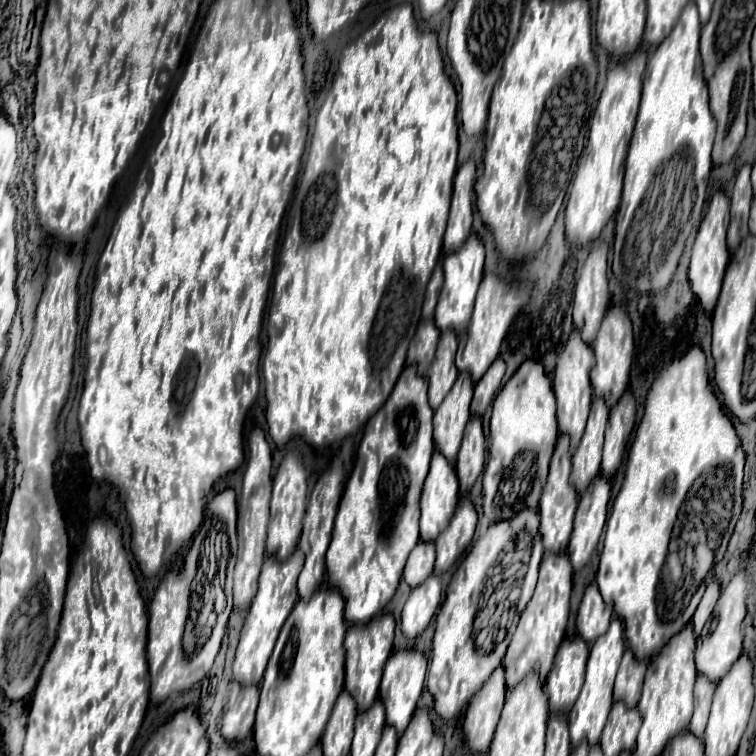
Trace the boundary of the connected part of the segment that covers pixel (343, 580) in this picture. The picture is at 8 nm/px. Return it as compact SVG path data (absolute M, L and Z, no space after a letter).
M408 364L402 374L398 376L398 382L386 400L386 404L368 420L368 426L364 426L364 436L360 440L356 462L350 472L350 478L346 482L342 502L334 520L334 532L332 542L326 552L326 572L328 582L336 586L344 600L346 600L346 622L350 624L366 624L370 618L380 614L388 600L394 596L396 586L400 582L406 558L410 550L420 540L418 534L418 514L420 514L420 496L422 486L428 474L430 456L434 452L434 440L432 440L432 408L428 406L426 398L428 380L418 374L416 366Z

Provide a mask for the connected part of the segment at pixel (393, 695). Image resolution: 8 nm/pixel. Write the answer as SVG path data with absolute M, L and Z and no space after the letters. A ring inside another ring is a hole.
M396 650L396 652L390 654L390 658L384 666L378 696L380 696L380 700L386 708L386 724L396 728L398 734L402 734L406 730L408 720L410 720L412 712L416 710L416 702L418 702L422 688L424 688L426 666L428 666L428 660L420 650Z

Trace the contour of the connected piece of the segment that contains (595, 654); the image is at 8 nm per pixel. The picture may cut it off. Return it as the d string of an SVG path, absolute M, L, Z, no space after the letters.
M614 614L606 634L602 634L590 646L590 656L588 656L588 666L586 666L586 680L584 680L584 686L582 686L582 692L580 692L576 704L572 706L572 710L568 714L572 746L578 746L580 740L588 740L590 746L598 744L602 728L604 728L608 712L610 712L610 706L612 706L612 686L614 686L614 678L616 678L616 670L618 670L622 652L624 652L624 628L622 628L620 618L616 618L616 614Z

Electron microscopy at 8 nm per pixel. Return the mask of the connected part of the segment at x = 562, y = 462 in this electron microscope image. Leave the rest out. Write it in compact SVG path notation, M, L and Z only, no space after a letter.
M560 434L552 460L550 460L548 480L544 484L542 498L540 498L540 534L542 534L544 548L550 552L566 552L566 546L570 540L572 520L574 520L574 512L578 506L578 494L576 494L576 488L570 484L570 474L572 474L570 442L568 442L566 434Z

